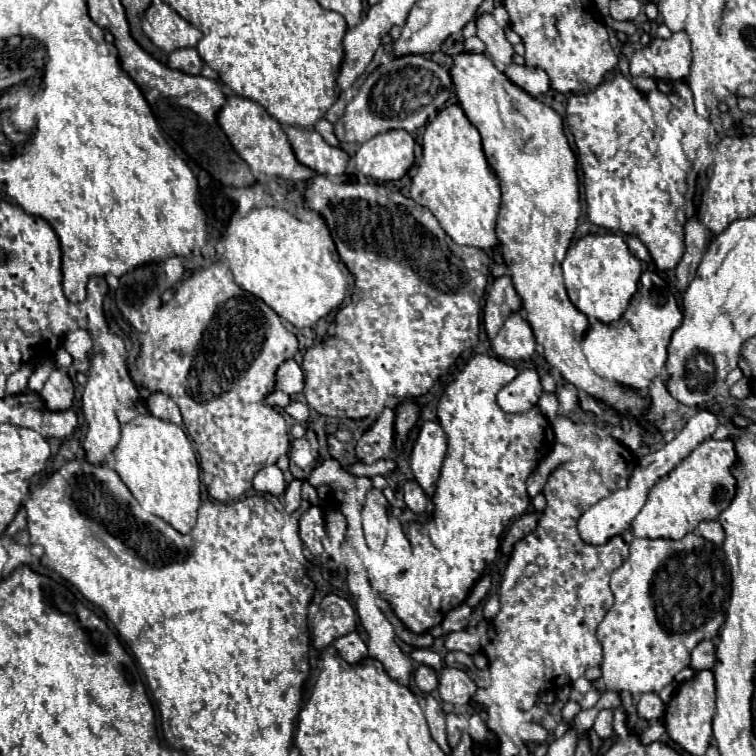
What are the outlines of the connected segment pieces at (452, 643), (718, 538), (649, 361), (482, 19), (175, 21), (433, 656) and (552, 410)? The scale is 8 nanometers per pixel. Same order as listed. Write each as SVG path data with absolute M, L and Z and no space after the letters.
M461 630L461 632L447 634L445 648L447 650L461 650L465 654L477 654L479 648L481 648L481 644L479 644L479 636L477 634Z
M705 520L701 522L697 528L695 528L695 534L703 536L705 540L711 540L715 544L721 544L723 542L723 528L717 520Z
M653 272L641 276L637 294L621 320L613 324L593 322L583 340L583 352L589 366L603 378L615 380L627 388L645 392L655 376L663 376L663 364L667 362L667 346L675 328L679 328L683 314L677 306L675 296L669 292L667 284Z
M481 14L477 18L477 38L485 44L487 56L493 60L495 68L503 70L507 64L511 64L513 46L505 40L503 28L495 22L491 14Z
M151 4L141 24L147 38L161 50L173 52L179 48L193 48L201 40L201 32L183 20L169 4Z
M414 648L410 656L418 664L433 667L433 669L437 672L442 670L442 668L445 666L443 659L444 655L441 655L440 662L440 654L435 651L432 651L429 648Z
M543 392L541 398L539 398L539 408L541 408L541 412L543 412L549 420L553 420L553 418L557 416L557 412L559 412L557 396L555 396L555 394L547 394L547 392Z

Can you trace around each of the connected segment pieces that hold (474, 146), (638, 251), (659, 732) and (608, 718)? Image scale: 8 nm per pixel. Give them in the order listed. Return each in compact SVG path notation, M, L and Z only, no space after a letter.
M457 104L443 108L427 124L423 134L421 166L412 177L409 196L433 212L455 244L481 250L489 250L499 244L495 234L501 204L499 180L483 154L477 128L471 126Z
M627 236L625 242L627 242L627 246L629 246L629 250L631 250L631 254L633 254L635 258L639 258L641 262L651 262L649 252L647 252L647 248L643 246L643 242L641 242L639 238L635 238L635 236Z
M653 722L643 734L641 734L641 742L643 744L651 744L651 742L657 742L665 732L665 726L661 722Z
M601 710L593 724L593 730L599 738L611 738L613 736L613 710Z

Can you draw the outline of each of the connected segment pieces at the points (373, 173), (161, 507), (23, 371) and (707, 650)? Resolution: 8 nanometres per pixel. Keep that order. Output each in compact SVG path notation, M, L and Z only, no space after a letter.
M389 130L363 142L355 154L357 174L391 182L401 180L413 166L415 140L405 130Z
M149 412L139 414L121 426L121 440L107 462L113 470L117 470L125 486L147 512L161 516L183 534L195 526L201 506L200 467L193 445L185 433L181 426L171 424L169 420L159 420Z
M23 366L23 368L19 368L17 372L13 372L13 374L7 378L7 392L9 392L9 394L21 394L21 392L25 390L25 386L27 386L27 380L29 380L31 372L33 372L31 366Z
M711 642L697 644L691 652L689 668L701 672L701 670L713 670L713 666L715 666L715 646Z

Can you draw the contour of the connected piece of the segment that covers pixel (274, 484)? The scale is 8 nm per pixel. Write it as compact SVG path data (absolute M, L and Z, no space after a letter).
M267 466L255 474L252 480L253 488L257 492L281 496L287 487L284 474L277 466Z

